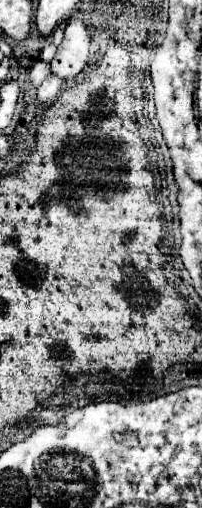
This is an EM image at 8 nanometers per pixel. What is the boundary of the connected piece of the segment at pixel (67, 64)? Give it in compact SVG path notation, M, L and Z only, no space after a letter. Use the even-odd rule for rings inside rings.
M70 19L64 31L64 41L52 59L52 71L62 79L78 75L88 61L90 39L92 35L84 19Z

